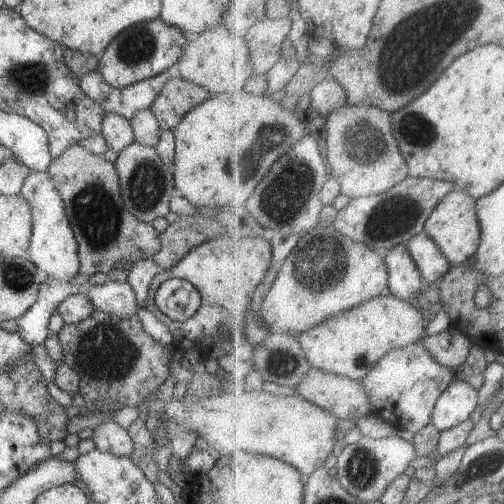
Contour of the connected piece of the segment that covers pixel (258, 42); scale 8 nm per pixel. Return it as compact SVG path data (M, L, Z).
M290 18L284 20L266 20L256 24L252 30L245 31L246 42L252 44L252 56L256 60L256 72L258 75L268 75L278 62L287 55L286 44L293 32L293 21Z

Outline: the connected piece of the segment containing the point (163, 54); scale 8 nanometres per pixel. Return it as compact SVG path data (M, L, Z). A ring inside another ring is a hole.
M160 18L135 25L116 36L108 49L99 56L97 71L113 88L122 89L153 78L178 63L190 38L178 28L166 25Z

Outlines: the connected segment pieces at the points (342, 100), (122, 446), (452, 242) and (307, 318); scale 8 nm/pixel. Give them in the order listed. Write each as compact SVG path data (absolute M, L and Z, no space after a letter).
M331 77L312 92L312 107L322 115L330 116L336 110L349 105L348 90L337 79Z
M112 420L96 426L92 441L97 450L116 457L130 457L134 450L130 434Z
M461 188L453 191L436 208L431 219L427 223L426 232L439 243L446 257L458 266L472 260L478 255L483 244L484 228L479 218L478 200Z
M320 225L303 234L292 255L282 263L263 316L276 333L304 334L342 312L389 293L390 278L387 260L374 248L349 238L335 225Z

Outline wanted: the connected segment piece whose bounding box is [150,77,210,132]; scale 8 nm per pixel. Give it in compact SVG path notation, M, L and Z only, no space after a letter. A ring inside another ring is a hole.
M168 80L150 108L162 131L174 131L182 118L209 99L206 88L183 80Z

